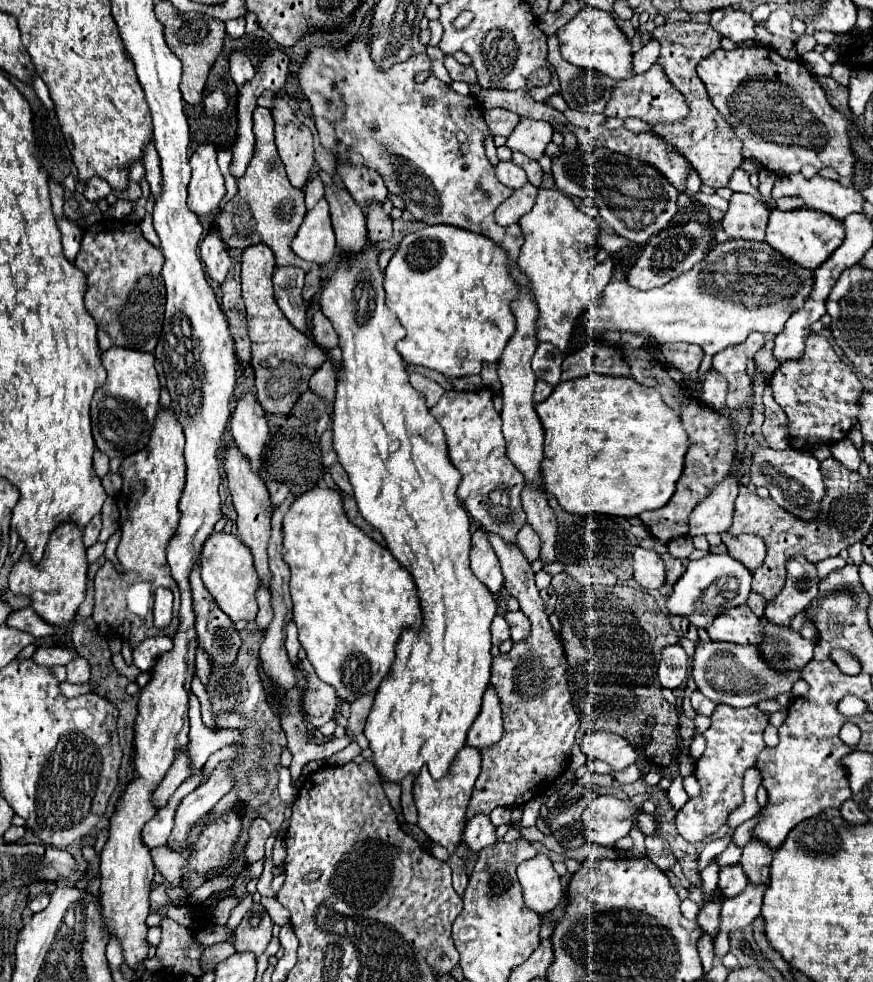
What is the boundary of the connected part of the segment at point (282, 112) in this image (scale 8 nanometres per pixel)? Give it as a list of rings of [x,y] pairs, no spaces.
[[[275,95],[275,107],[271,111],[275,119],[275,143],[287,177],[293,187],[303,189],[315,167],[313,135],[279,95]]]

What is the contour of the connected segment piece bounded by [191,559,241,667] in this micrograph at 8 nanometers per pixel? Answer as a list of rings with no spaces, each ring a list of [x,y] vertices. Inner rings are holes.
[[[199,559],[191,571],[191,593],[193,593],[193,611],[195,611],[195,629],[199,645],[209,653],[215,667],[233,665],[239,651],[241,639],[233,621],[211,601],[203,581]]]

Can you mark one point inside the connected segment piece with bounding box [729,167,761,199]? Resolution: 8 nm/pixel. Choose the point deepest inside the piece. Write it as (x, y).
(739, 181)

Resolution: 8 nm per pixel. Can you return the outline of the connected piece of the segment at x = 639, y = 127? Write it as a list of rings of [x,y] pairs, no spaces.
[[[625,119],[625,129],[633,131],[633,133],[651,133],[657,137],[657,133],[653,131],[653,127],[645,121],[639,121],[639,119]]]

